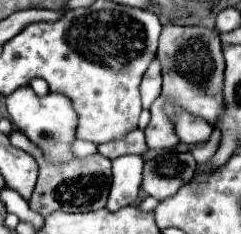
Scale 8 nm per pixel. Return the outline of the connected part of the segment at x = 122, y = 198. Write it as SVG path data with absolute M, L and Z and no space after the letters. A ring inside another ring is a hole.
M122 155L112 161L112 187L106 203L108 211L118 211L126 205L134 205L142 181L142 157Z

